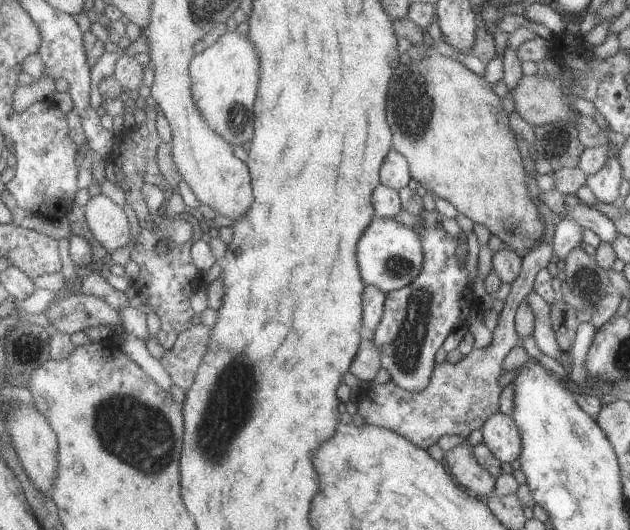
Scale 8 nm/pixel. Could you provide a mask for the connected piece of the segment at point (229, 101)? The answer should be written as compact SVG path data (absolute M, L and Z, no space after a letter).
M236 30L223 33L211 47L206 47L193 57L190 73L195 103L209 125L217 129L217 133L221 133L232 145L242 146L255 137L255 99L261 79L259 69L261 57L255 43L251 41L249 34L244 36Z

